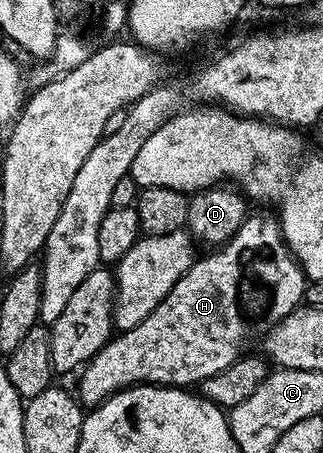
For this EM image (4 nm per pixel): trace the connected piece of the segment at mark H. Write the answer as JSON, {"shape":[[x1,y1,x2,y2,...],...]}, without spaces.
{"shape":[[257,213,246,216,243,224,239,227,239,231,231,240,226,241,224,245,214,248,205,258,194,260,189,266,189,270,179,279,179,283,175,283,175,287,171,287,171,291,167,295,167,299,163,299,163,303,159,303,159,307,155,307,155,311,151,311,151,315,147,315,147,319,143,319,143,323,139,323,135,327,118,332,110,337,109,341,97,352,95,356,80,370,81,382,75,388,76,396,79,398,82,406,96,407,102,405,108,397,114,393,120,393,123,389,128,389,134,385,171,385,174,387,197,387,203,379,211,379,211,375,218,374,225,367,231,367,231,363,235,363,237,358,246,352,245,349,253,340,264,338,265,334,272,331,281,320,287,315,291,315,291,311,295,311,302,302,305,301,305,290,307,288,307,278,303,270,301,270,301,262,294,257,293,252,289,250,285,243,285,237,281,233,281,222,276,216,273,217,269,213]]}

